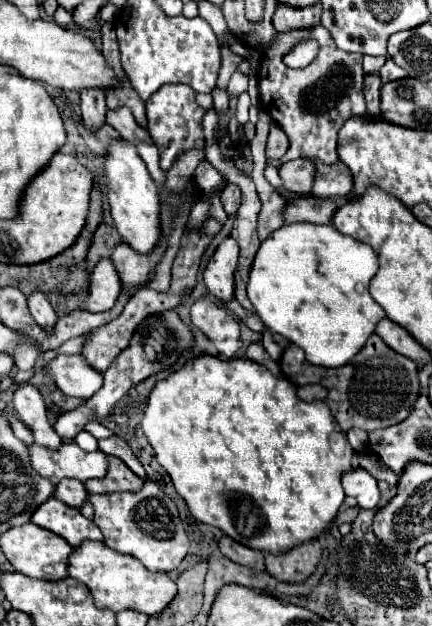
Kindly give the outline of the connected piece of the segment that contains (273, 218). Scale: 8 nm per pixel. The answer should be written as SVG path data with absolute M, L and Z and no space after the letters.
M259 188L257 192L259 192L261 204L263 204L261 214L259 214L259 228L257 230L259 230L259 238L265 240L271 232L275 232L279 226L285 224L283 222L283 208L287 206L287 200L273 190L265 192L265 190Z

